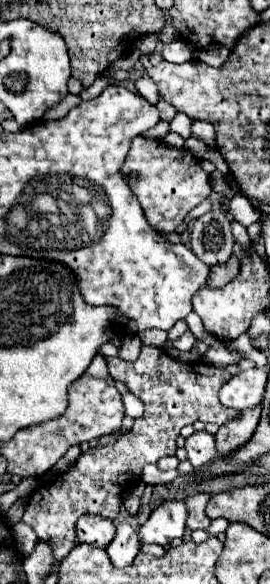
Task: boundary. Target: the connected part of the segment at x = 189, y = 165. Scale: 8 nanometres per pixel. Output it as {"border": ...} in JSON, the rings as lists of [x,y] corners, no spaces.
{"border":[[[137,136],[121,170],[123,174],[137,174],[137,178],[129,180],[129,186],[137,196],[147,222],[163,236],[175,232],[187,214],[211,194],[209,174],[201,168],[201,160],[189,150],[169,150],[161,140]]]}

